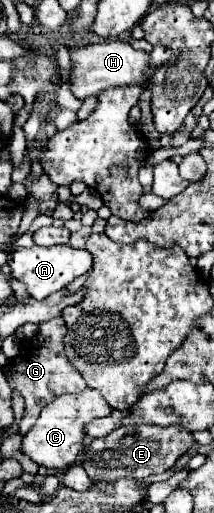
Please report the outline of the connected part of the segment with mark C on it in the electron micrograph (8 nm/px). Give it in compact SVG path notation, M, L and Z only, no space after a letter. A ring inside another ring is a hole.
M84 389L74 395L60 395L52 403L48 403L36 425L24 435L20 451L32 457L34 463L46 467L46 469L60 469L64 471L68 465L76 461L76 457L82 453L82 437L84 437L84 425L90 423L96 417L106 417L110 415L112 409L106 403L106 399L96 391L96 389Z

